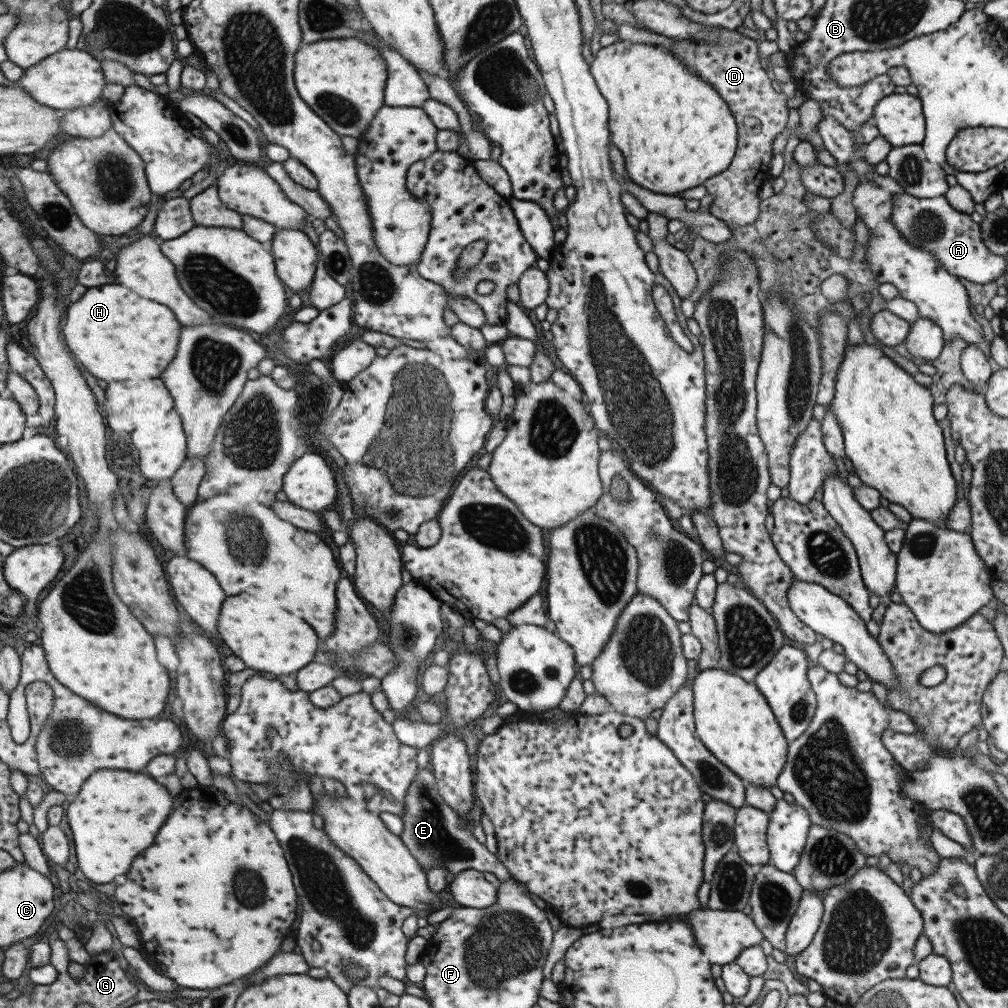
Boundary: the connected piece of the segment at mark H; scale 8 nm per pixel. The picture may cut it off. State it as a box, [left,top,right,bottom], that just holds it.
[65,283,181,380]

